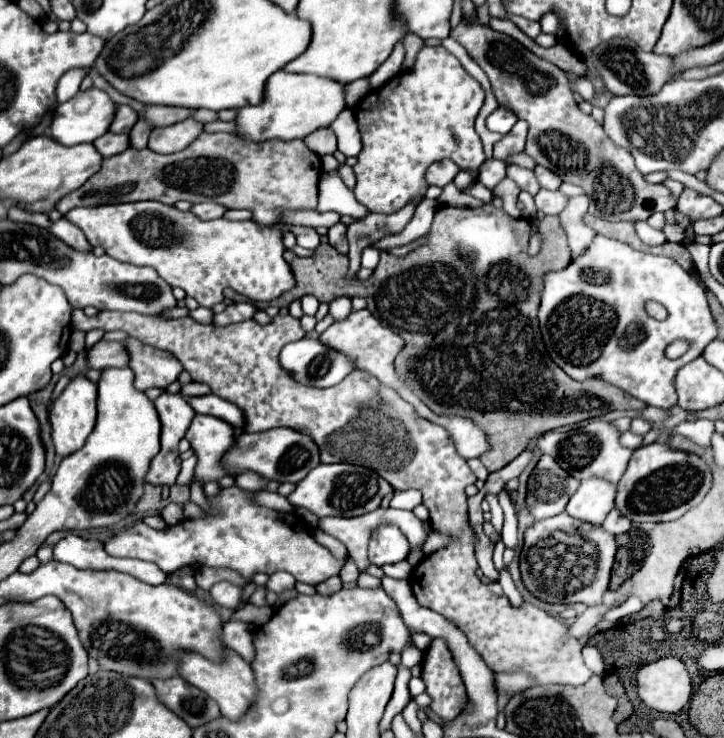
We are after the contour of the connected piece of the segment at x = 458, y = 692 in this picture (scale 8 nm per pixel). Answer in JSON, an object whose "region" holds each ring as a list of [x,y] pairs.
{"region":[[[433,639],[423,661],[423,681],[431,695],[430,708],[442,719],[453,720],[467,700],[459,669],[443,639]]]}

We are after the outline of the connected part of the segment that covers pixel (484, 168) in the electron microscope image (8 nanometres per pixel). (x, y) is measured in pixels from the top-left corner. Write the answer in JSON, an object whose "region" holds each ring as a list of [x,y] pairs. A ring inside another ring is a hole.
{"region":[[[487,159],[487,161],[479,167],[479,181],[481,181],[487,189],[495,189],[495,185],[505,177],[505,169],[507,169],[507,163],[505,163],[505,161]]]}

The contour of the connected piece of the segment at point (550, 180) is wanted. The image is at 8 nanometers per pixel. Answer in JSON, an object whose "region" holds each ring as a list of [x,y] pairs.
{"region":[[[537,165],[535,167],[535,173],[537,173],[537,179],[539,179],[539,183],[541,183],[541,187],[545,187],[545,189],[559,189],[559,185],[563,183],[563,179],[559,177],[559,175],[555,175],[553,171],[549,171],[549,169],[545,169],[545,167],[541,167],[541,165]]]}

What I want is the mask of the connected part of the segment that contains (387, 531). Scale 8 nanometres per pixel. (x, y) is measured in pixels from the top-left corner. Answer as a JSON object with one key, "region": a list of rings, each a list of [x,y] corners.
{"region":[[[385,525],[373,531],[369,543],[369,561],[375,565],[399,563],[405,561],[409,555],[409,541],[395,525]]]}

